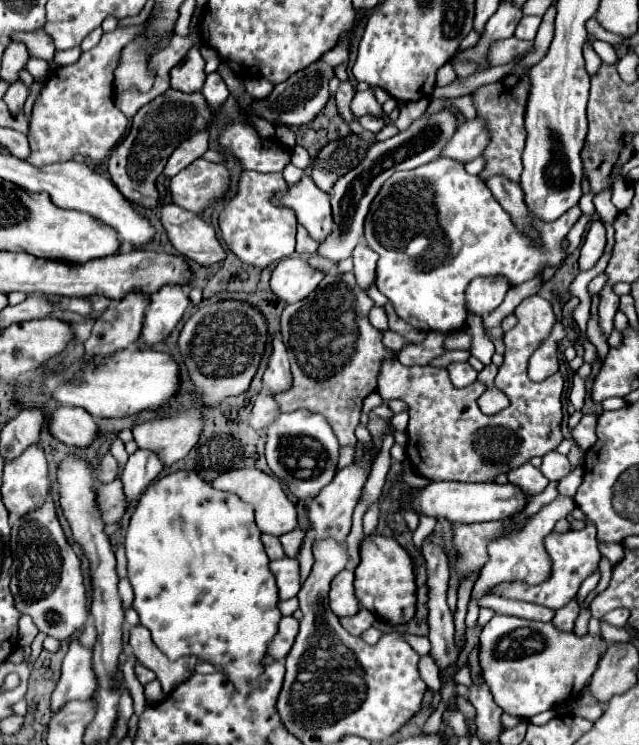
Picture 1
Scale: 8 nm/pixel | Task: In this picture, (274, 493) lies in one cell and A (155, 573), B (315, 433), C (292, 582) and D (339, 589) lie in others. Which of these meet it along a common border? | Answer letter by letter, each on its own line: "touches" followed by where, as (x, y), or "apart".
A: touches (241, 500)
B: touches (276, 477)
C: apart
D: apart

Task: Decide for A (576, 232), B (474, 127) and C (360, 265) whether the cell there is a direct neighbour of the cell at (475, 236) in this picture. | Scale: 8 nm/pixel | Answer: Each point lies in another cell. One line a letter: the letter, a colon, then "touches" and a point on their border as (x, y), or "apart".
A: touches (572, 226)
B: touches (452, 159)
C: touches (376, 253)

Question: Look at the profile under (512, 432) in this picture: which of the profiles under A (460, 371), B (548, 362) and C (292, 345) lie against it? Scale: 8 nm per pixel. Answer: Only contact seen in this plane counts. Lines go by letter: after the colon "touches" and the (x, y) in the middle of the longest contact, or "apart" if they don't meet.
A: touches (453, 383)
B: touches (532, 355)
C: touches (379, 370)

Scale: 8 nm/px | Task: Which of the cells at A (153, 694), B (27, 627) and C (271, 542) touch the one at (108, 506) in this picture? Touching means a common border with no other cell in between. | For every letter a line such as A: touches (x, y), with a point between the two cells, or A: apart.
A: apart
B: apart
C: apart

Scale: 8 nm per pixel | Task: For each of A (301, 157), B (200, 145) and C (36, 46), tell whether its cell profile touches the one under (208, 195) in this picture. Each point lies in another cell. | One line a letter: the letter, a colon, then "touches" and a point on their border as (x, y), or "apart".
A: apart
B: touches (185, 166)
C: apart

